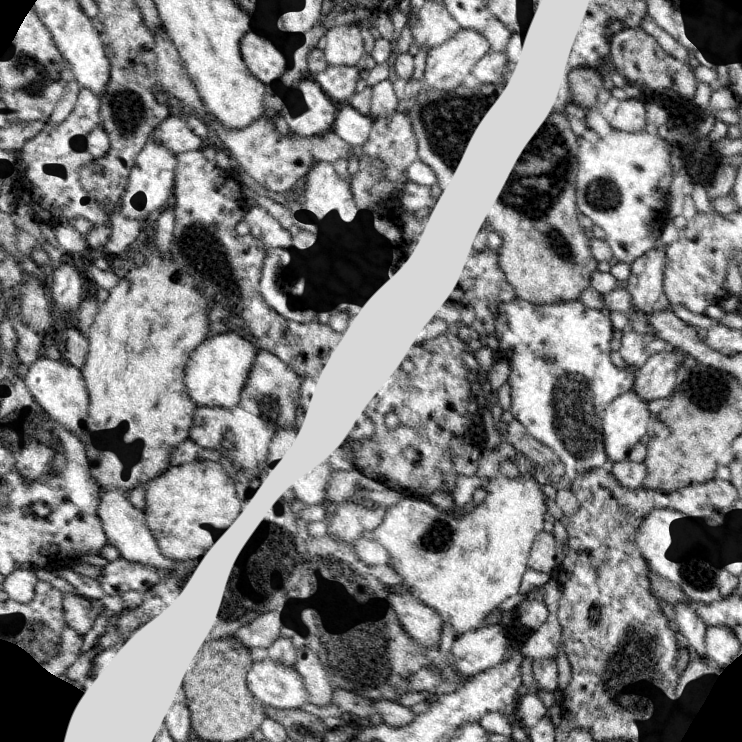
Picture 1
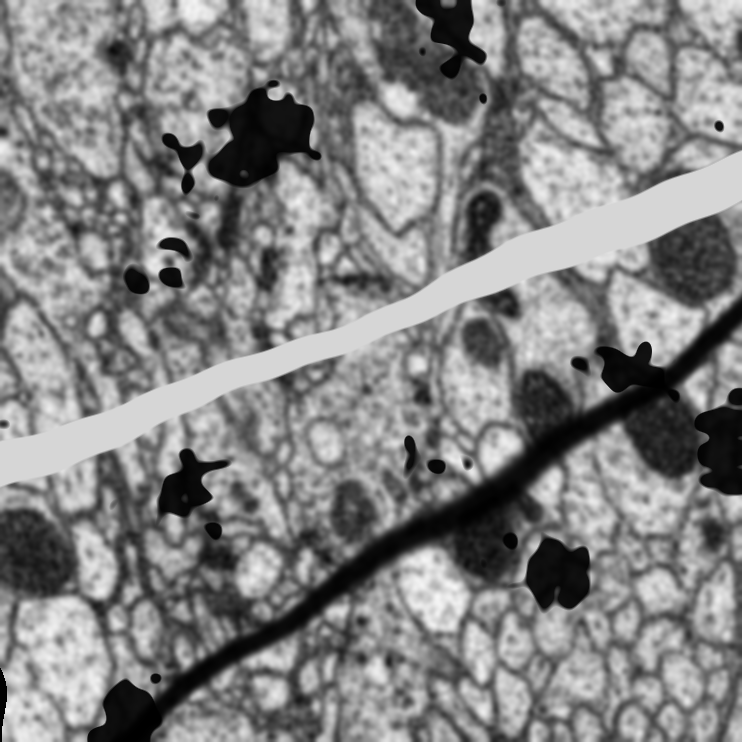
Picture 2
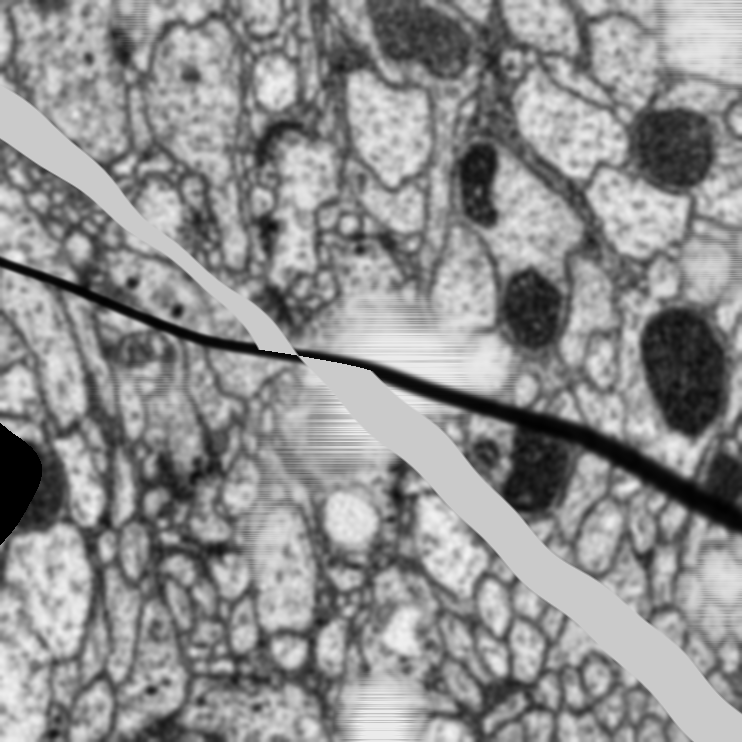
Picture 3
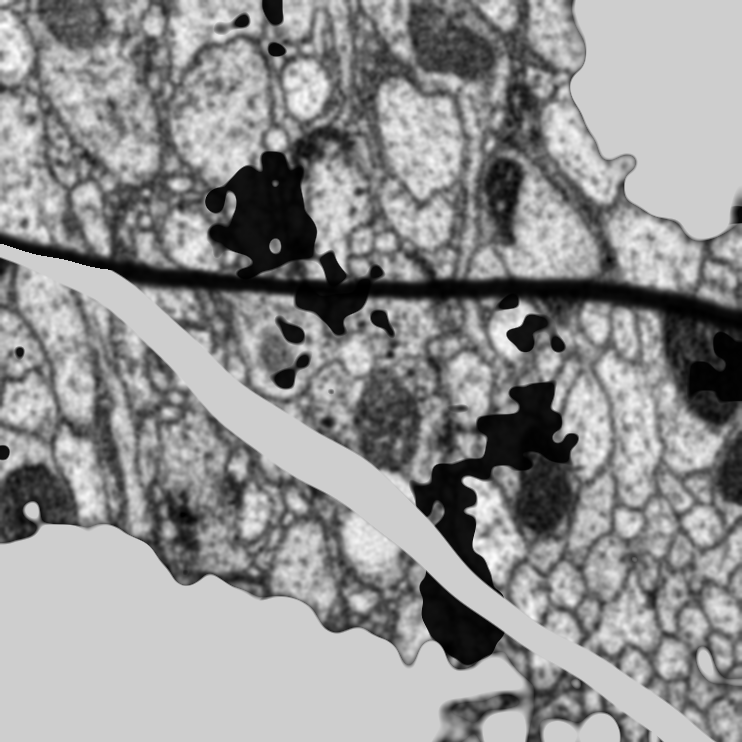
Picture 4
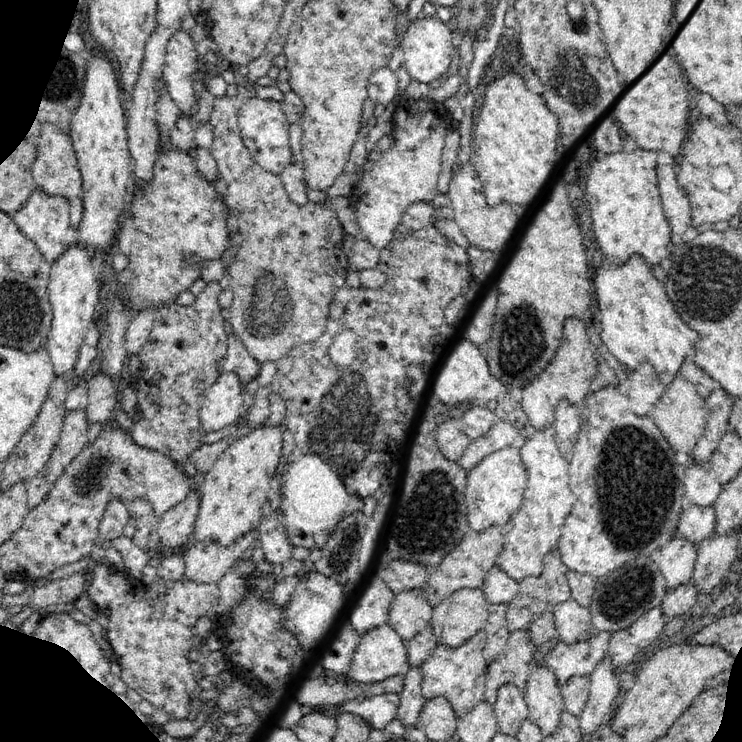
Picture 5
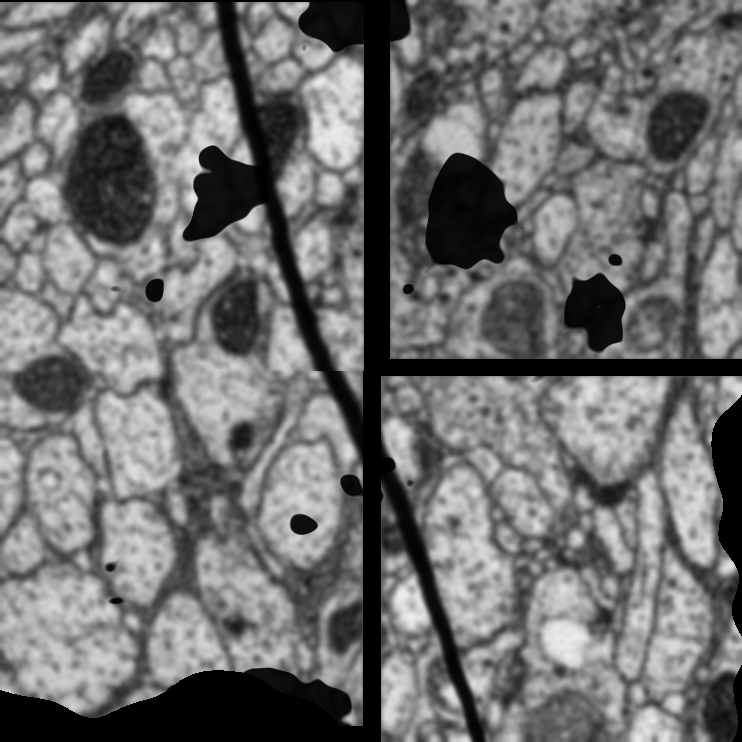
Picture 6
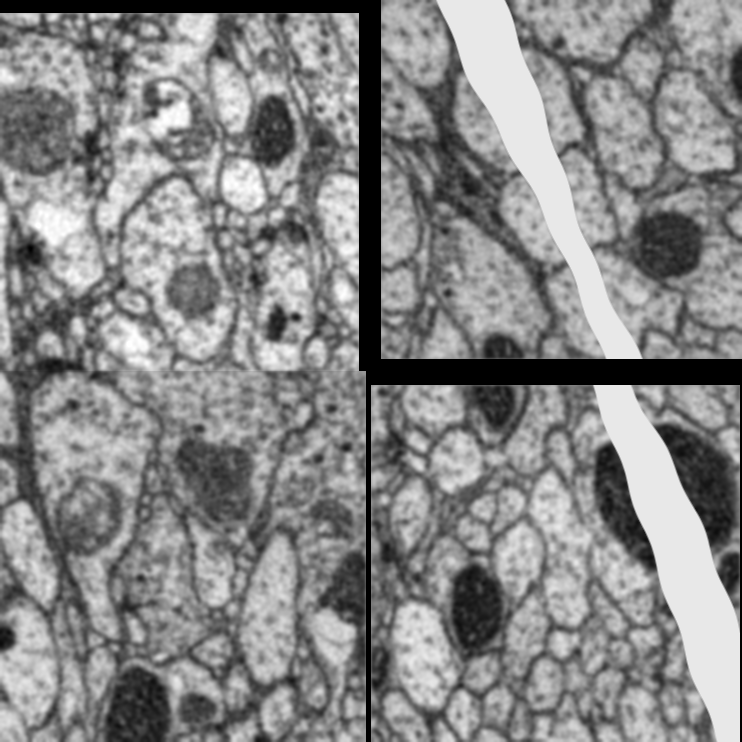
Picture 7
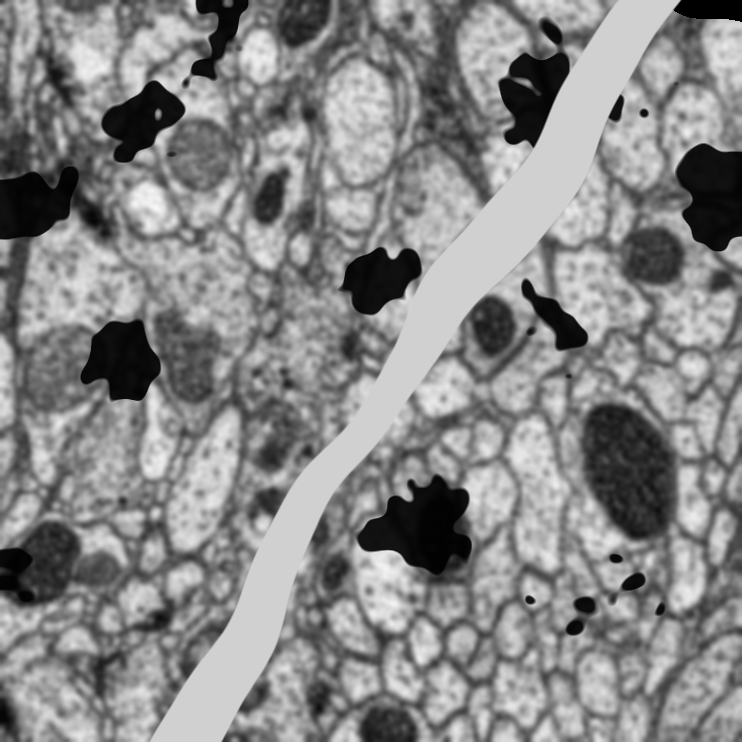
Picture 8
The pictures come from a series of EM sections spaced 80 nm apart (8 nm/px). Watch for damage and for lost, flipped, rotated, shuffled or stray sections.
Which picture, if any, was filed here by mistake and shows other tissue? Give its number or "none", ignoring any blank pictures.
1

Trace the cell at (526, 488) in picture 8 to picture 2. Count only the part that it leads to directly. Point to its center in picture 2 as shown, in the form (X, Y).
(591, 514)

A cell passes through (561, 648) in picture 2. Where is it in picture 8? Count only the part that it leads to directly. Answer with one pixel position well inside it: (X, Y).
(513, 635)

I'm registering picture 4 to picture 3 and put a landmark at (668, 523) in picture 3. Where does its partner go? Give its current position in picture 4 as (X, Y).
(673, 570)

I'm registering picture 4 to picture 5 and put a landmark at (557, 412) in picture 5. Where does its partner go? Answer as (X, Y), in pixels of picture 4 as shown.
(609, 312)

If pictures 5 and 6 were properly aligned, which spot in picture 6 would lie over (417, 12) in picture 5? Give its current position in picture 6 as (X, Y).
(424, 634)

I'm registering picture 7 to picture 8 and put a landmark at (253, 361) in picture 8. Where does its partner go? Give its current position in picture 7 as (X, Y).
(289, 466)

